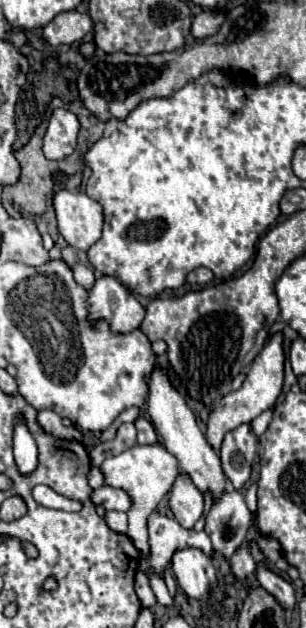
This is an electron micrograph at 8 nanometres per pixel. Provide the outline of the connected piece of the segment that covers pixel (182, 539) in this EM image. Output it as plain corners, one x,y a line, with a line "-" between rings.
152,512
148,518
148,532
150,532
150,552
152,558
140,563
140,570
145,574
156,573
164,578
164,568
170,564
170,558
180,548
200,548
204,554
212,554
212,544
206,532
186,530
180,526
178,520
170,520
158,512

